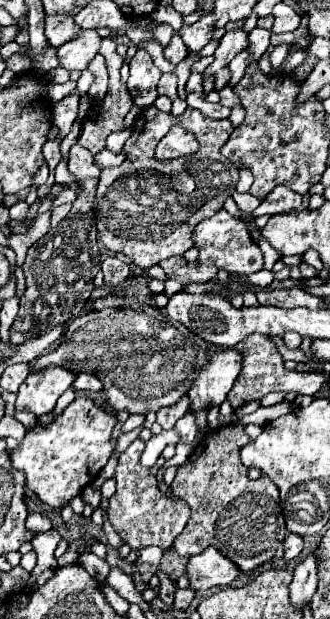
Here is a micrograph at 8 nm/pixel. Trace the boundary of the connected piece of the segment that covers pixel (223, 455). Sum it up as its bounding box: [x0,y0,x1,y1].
[170,424,286,572]

